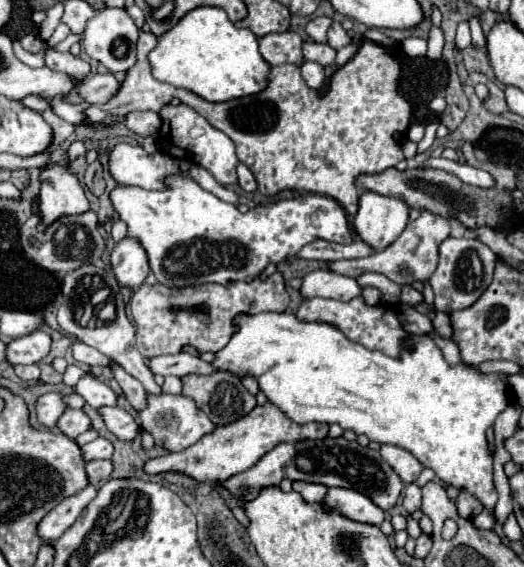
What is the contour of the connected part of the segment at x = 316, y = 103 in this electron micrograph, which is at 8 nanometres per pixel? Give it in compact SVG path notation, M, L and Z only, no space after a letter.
M141 32L139 42L137 42L137 64L127 72L123 86L115 98L111 98L107 104L101 106L91 106L87 110L87 116L91 122L101 122L109 116L125 116L133 110L153 110L159 112L163 106L167 106L173 98L177 98L181 104L187 104L195 112L199 112L205 120L209 120L211 126L217 130L225 132L241 152L241 162L253 172L259 192L263 196L275 196L283 190L297 190L297 192L313 192L321 196L329 196L337 200L349 216L357 214L357 204L361 190L355 186L355 180L361 174L379 174L385 172L387 168L395 168L397 162L403 160L403 150L401 150L401 140L399 136L409 128L409 118L411 118L411 106L409 102L397 94L397 80L399 80L399 62L387 54L379 44L365 40L359 46L359 52L355 58L351 58L345 66L337 70L337 76L331 78L329 90L319 96L315 90L311 90L305 80L301 78L299 66L293 64L283 64L283 66L273 66L269 72L269 86L247 98L237 98L229 102L207 102L201 96L175 88L171 84L159 82L151 74L151 64L147 54L157 46L157 36L151 32Z

